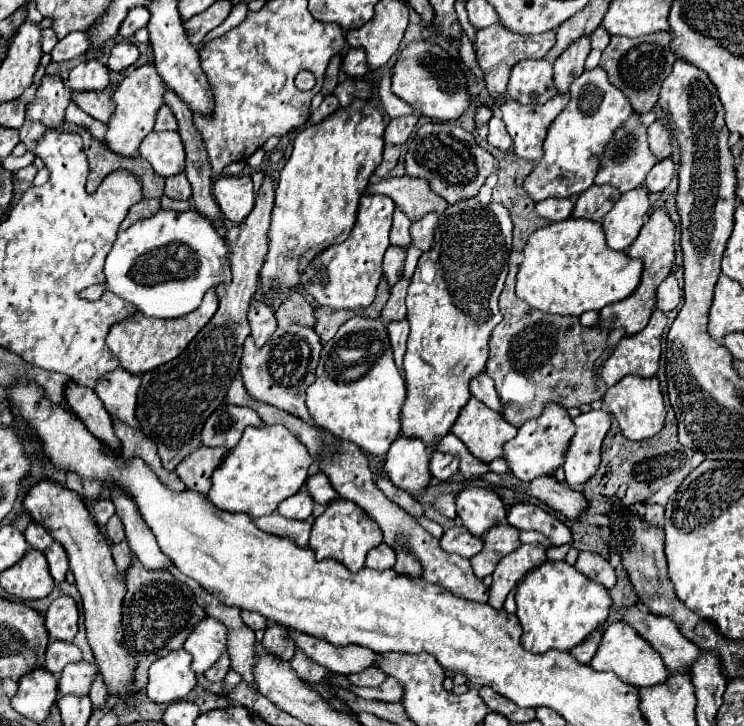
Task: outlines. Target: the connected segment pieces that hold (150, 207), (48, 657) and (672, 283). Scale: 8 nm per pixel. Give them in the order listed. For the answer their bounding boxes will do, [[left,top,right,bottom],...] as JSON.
[[121,198,161,230],[45,642,81,678],[657,274,681,312]]

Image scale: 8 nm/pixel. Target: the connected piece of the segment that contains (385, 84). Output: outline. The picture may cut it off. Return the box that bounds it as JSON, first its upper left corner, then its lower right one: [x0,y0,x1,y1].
[379,68,413,118]

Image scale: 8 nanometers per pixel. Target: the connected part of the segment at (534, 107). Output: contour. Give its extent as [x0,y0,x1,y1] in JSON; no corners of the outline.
[501,94,569,160]

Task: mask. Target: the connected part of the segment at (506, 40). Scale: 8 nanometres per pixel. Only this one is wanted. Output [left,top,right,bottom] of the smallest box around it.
[473,24,555,100]

